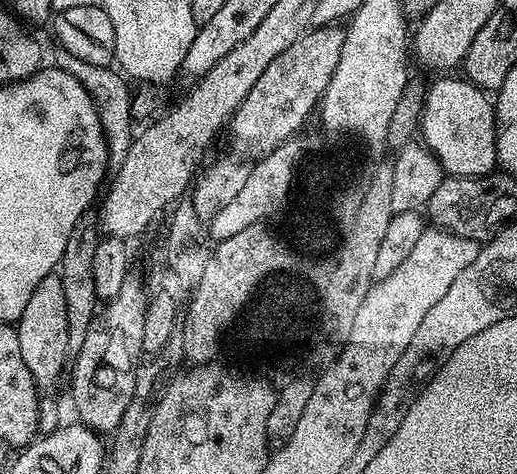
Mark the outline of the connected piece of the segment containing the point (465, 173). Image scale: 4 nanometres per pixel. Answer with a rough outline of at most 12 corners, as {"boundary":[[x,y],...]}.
{"boundary":[[467,78],[427,88],[419,134],[445,176],[497,170],[496,109]]}

